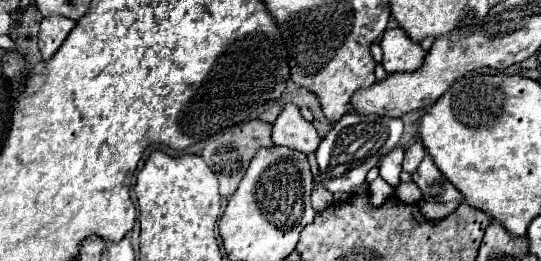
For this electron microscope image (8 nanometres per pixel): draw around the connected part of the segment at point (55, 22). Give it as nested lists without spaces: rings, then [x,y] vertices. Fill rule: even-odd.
[[[48,17],[48,19],[42,19],[40,23],[40,35],[38,35],[38,47],[40,47],[40,53],[42,53],[42,59],[50,59],[58,49],[60,45],[64,43],[64,39],[68,37],[68,33],[72,31],[76,23],[72,19],[66,19],[66,17]]]

